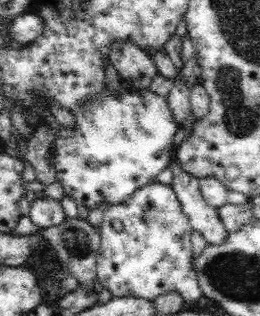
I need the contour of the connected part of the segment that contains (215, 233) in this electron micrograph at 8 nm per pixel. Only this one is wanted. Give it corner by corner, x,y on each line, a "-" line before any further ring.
174,150
169,166
173,170
172,190
176,193
182,212
188,217
189,225
204,237
207,245
221,245
229,233
219,217
219,209
202,198
198,179
178,167
174,161

